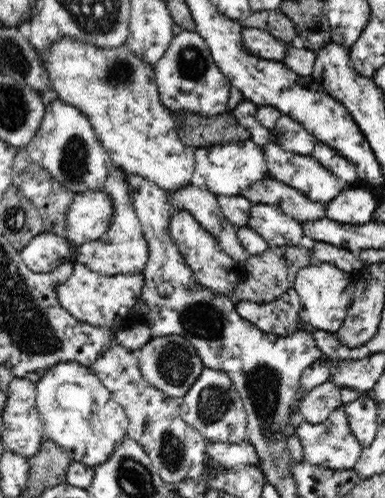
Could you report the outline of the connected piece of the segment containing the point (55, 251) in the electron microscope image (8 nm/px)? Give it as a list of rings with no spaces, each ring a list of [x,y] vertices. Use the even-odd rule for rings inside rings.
[[[44,232],[20,251],[23,262],[35,273],[49,273],[71,260],[72,247],[66,237]]]

